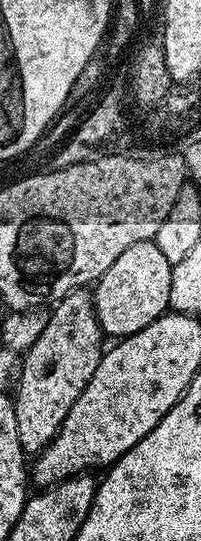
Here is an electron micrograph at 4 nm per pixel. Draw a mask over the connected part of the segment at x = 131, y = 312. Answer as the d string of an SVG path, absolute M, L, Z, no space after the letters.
M147 239L138 241L138 245L130 245L130 249L126 249L126 253L122 253L122 257L118 257L118 261L114 261L106 273L102 273L102 277L94 284L92 300L100 330L105 336L116 341L124 339L138 333L138 329L146 329L146 325L169 310L173 266L166 261L156 242Z

